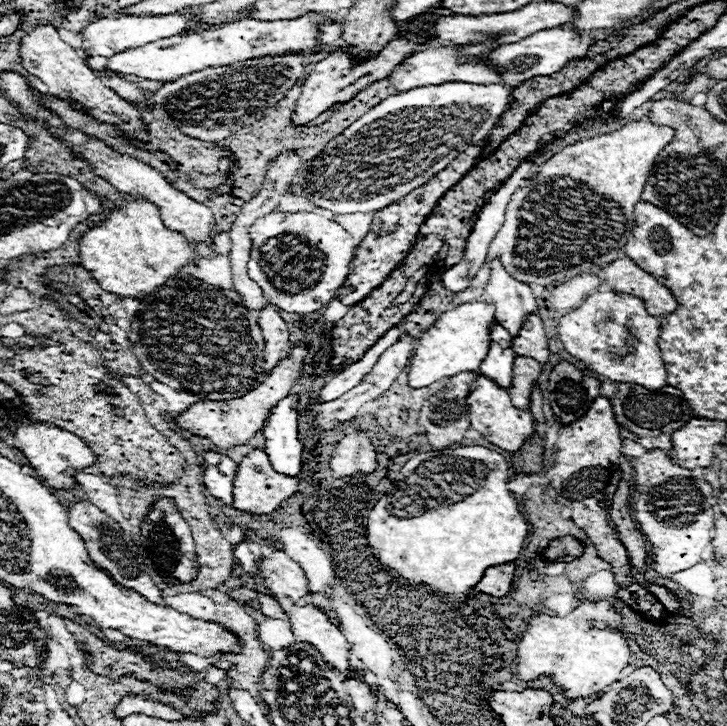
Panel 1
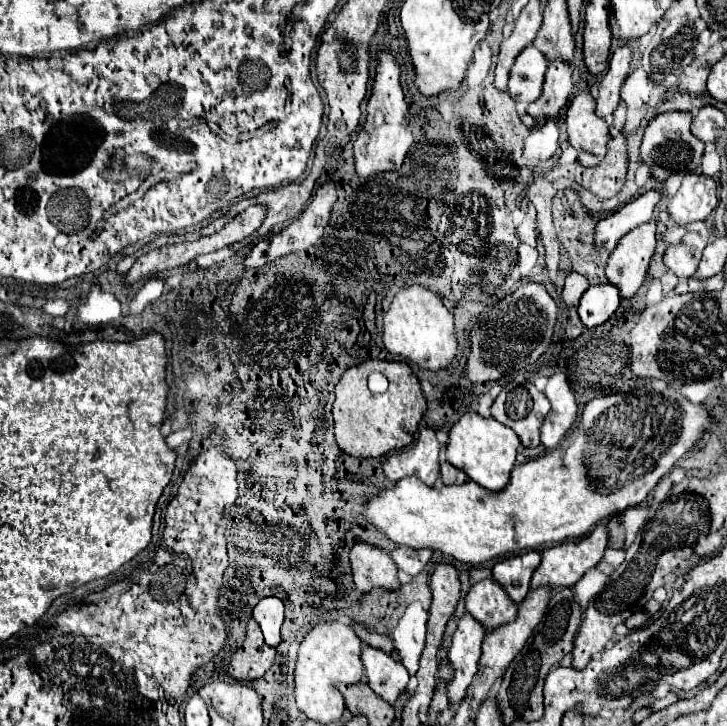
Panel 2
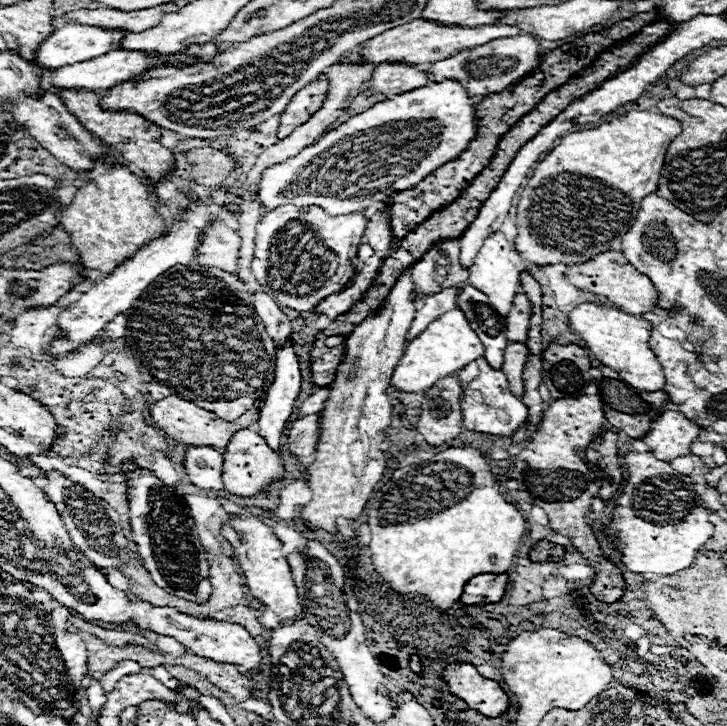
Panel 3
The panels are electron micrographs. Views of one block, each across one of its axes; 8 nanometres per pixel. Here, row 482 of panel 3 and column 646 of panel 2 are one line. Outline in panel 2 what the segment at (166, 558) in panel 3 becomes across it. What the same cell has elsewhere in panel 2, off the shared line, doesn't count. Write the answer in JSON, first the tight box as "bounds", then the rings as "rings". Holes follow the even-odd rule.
{"bounds":[640,112,704,182],"rings":[[[664,112],[650,120],[640,146],[640,160],[650,166],[650,174],[658,182],[668,180],[668,176],[676,172],[694,172],[700,168],[704,142],[692,136],[690,122],[692,122],[690,112]]]}

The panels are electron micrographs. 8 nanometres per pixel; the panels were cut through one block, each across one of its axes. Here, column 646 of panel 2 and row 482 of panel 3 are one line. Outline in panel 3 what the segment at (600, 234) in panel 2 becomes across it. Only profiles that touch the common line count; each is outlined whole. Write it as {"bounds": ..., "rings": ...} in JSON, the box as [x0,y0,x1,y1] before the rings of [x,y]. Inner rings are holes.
{"bounds":[184,446,222,490],"rings":[[[192,446],[184,452],[184,470],[198,488],[222,490],[222,454],[210,446]]]}

